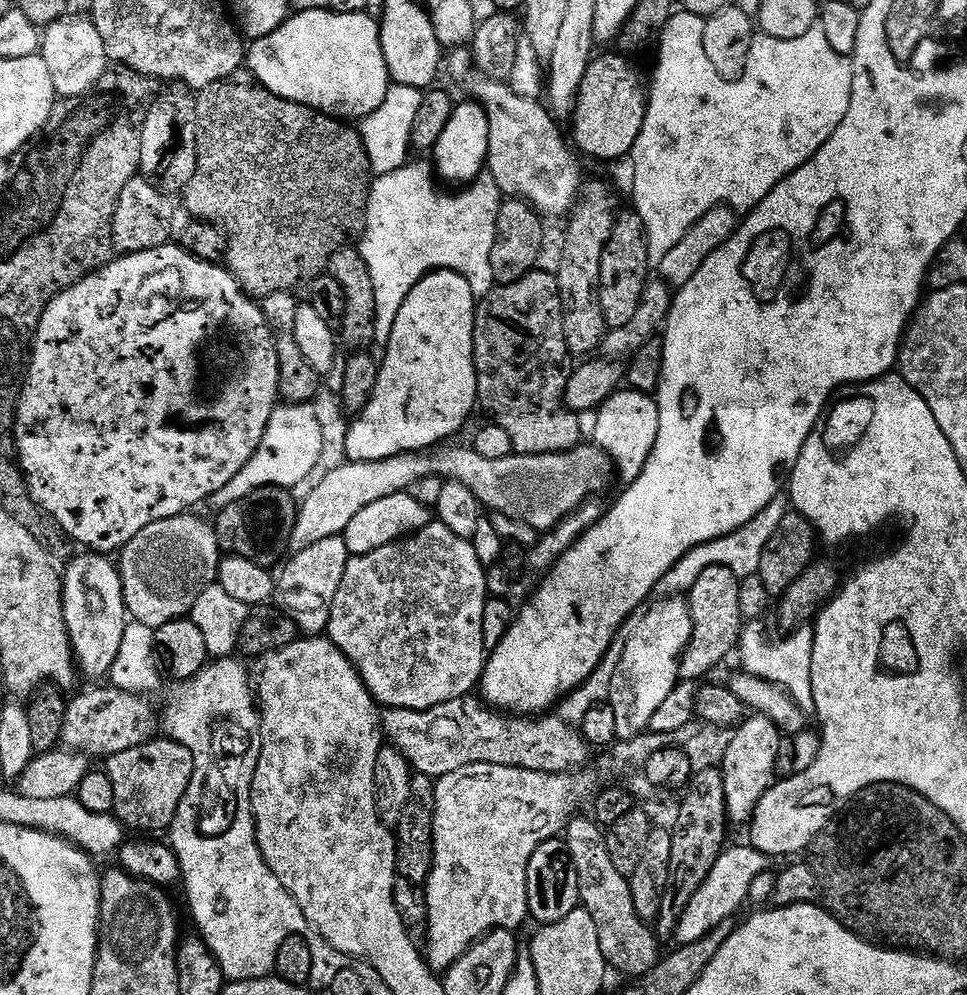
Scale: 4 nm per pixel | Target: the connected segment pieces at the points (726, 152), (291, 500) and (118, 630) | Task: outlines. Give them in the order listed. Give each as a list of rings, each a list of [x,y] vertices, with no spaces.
[[[683,10],[673,11],[658,37],[660,61],[656,77],[650,80],[648,106],[644,125],[630,153],[632,160],[632,200],[640,215],[648,240],[648,263],[658,266],[682,238],[710,210],[729,207],[747,214],[790,174],[801,166],[842,126],[854,86],[852,62],[830,46],[823,27],[806,30],[802,38],[770,38],[760,34],[750,46],[750,58],[738,80],[723,80],[710,66],[706,50],[702,50],[705,17]]]
[[[259,488],[254,490],[254,494],[246,494],[246,506],[250,518],[240,500],[230,502],[232,518],[222,518],[224,538],[220,543],[221,553],[246,558],[269,570],[275,569],[275,564],[279,565],[285,559],[284,551],[286,553],[289,551],[292,541],[292,531],[298,511],[297,497],[292,496],[295,495],[286,488]]]
[[[91,550],[85,551],[84,556],[73,555],[67,561],[63,569],[64,577],[64,621],[69,630],[69,640],[72,643],[73,654],[78,661],[78,668],[96,682],[99,676],[107,677],[114,666],[114,658],[118,658],[118,650],[122,646],[122,634],[124,625],[129,623],[128,608],[124,604],[124,591],[122,590],[122,578],[120,569],[112,564],[107,555],[97,554]]]

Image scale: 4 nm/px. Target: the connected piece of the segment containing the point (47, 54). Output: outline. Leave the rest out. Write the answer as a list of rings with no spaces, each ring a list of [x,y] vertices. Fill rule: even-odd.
[[[61,18],[47,25],[42,32],[39,55],[44,57],[57,97],[85,96],[109,71],[110,61],[102,34],[88,18]]]

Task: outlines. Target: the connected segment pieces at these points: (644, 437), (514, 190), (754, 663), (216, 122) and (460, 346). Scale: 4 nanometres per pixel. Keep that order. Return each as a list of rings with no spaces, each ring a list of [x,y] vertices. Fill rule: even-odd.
[[[618,390],[596,412],[596,425],[591,439],[596,447],[601,448],[611,458],[618,476],[624,482],[631,482],[642,474],[654,450],[659,429],[660,411],[649,393]]]
[[[476,78],[470,96],[484,105],[488,115],[490,138],[486,172],[494,178],[500,193],[525,200],[541,217],[567,217],[578,203],[582,175],[577,153],[566,138],[564,141],[556,126],[557,117],[539,99],[519,97],[507,83],[499,80]]]
[[[749,619],[740,635],[740,666],[743,671],[754,674],[760,680],[782,686],[798,703],[806,718],[815,717],[817,706],[813,694],[814,640],[809,627],[800,626],[787,633],[786,638],[776,642],[767,636],[760,621]]]
[[[241,70],[224,80],[199,89],[197,102],[197,169],[187,188],[182,193],[184,204],[188,207],[189,217],[197,221],[213,224],[228,237],[226,267],[241,288],[253,298],[263,298],[280,291],[293,291],[298,284],[322,277],[328,271],[330,258],[338,250],[349,247],[363,233],[364,211],[368,209],[368,195],[372,189],[373,174],[370,158],[359,131],[351,123],[337,120],[335,116],[324,115],[305,105],[286,101],[271,93],[255,79],[248,70]]]
[[[432,272],[422,278],[406,294],[394,330],[390,330],[388,343],[383,345],[383,358],[379,361],[377,385],[369,404],[355,417],[344,436],[344,452],[353,464],[374,462],[402,456],[405,452],[423,453],[443,445],[477,407],[476,367],[474,366],[474,322],[478,297],[470,290],[470,282],[457,272]]]

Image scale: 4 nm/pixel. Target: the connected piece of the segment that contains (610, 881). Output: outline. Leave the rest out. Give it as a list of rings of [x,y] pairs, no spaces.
[[[573,818],[568,821],[566,843],[574,870],[578,870],[580,902],[590,918],[594,918],[594,926],[598,926],[598,942],[602,945],[607,967],[625,972],[628,978],[645,976],[662,958],[661,941],[646,921],[638,918],[638,910],[634,908],[634,898],[628,885],[629,877],[618,874],[606,846],[605,829],[595,819]]]

